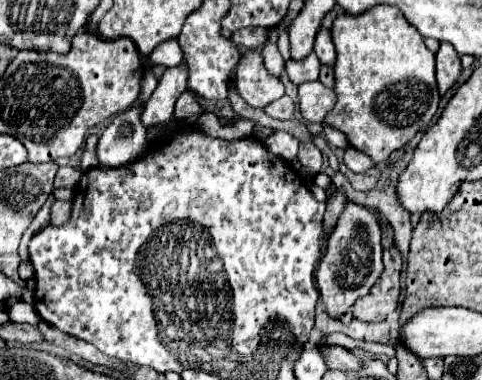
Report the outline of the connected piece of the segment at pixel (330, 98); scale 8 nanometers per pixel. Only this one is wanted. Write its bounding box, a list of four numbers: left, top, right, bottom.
[299,83,335,123]

